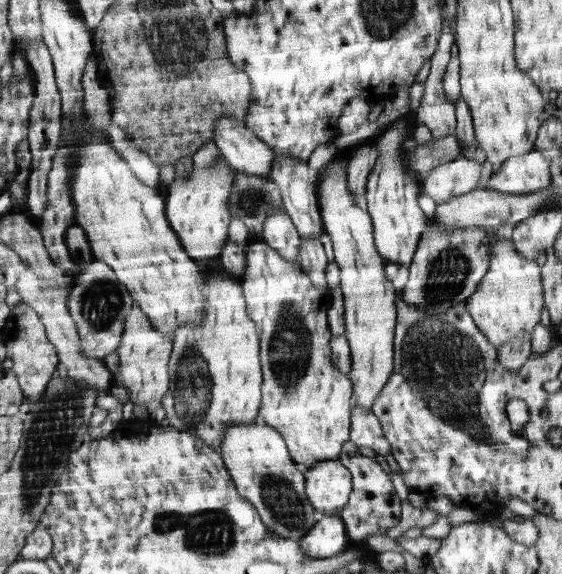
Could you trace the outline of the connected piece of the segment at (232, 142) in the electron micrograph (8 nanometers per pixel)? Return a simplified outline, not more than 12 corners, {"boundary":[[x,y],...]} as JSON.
{"boundary":[[231,117],[215,143],[235,172],[271,175],[276,152]]}

